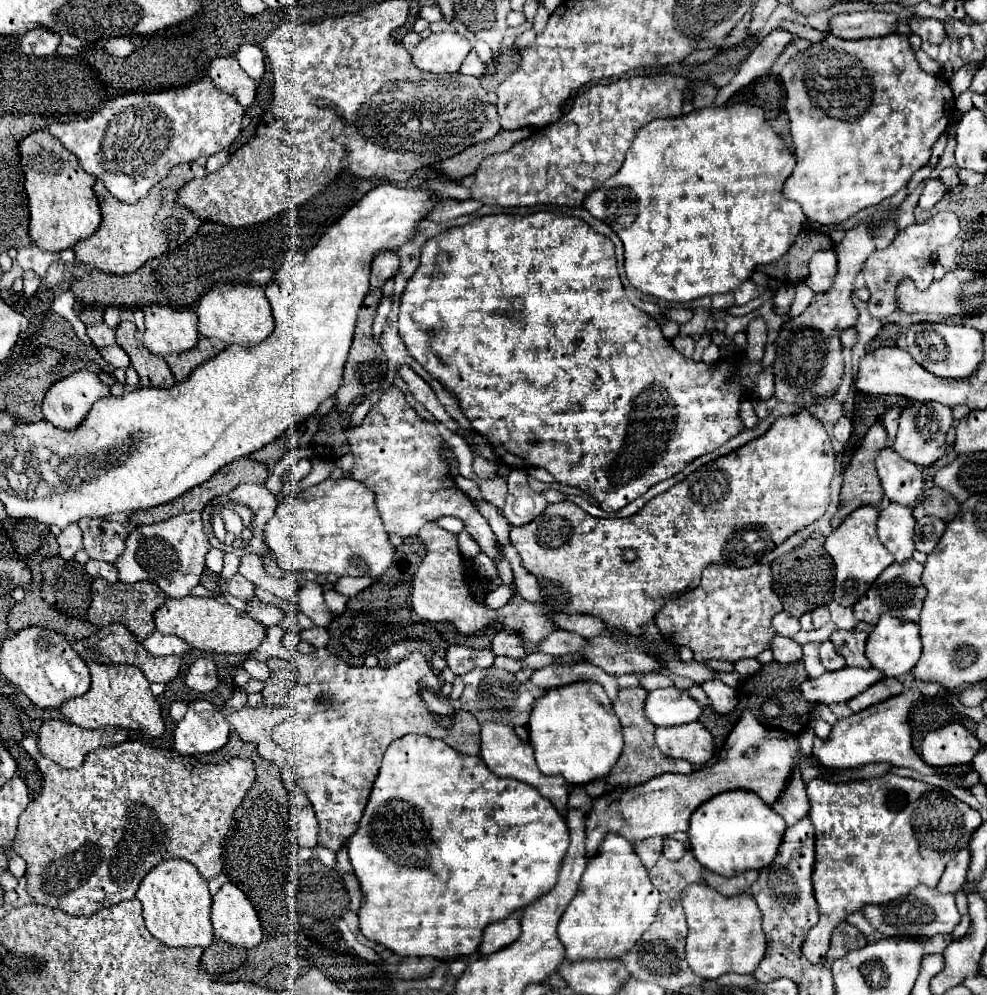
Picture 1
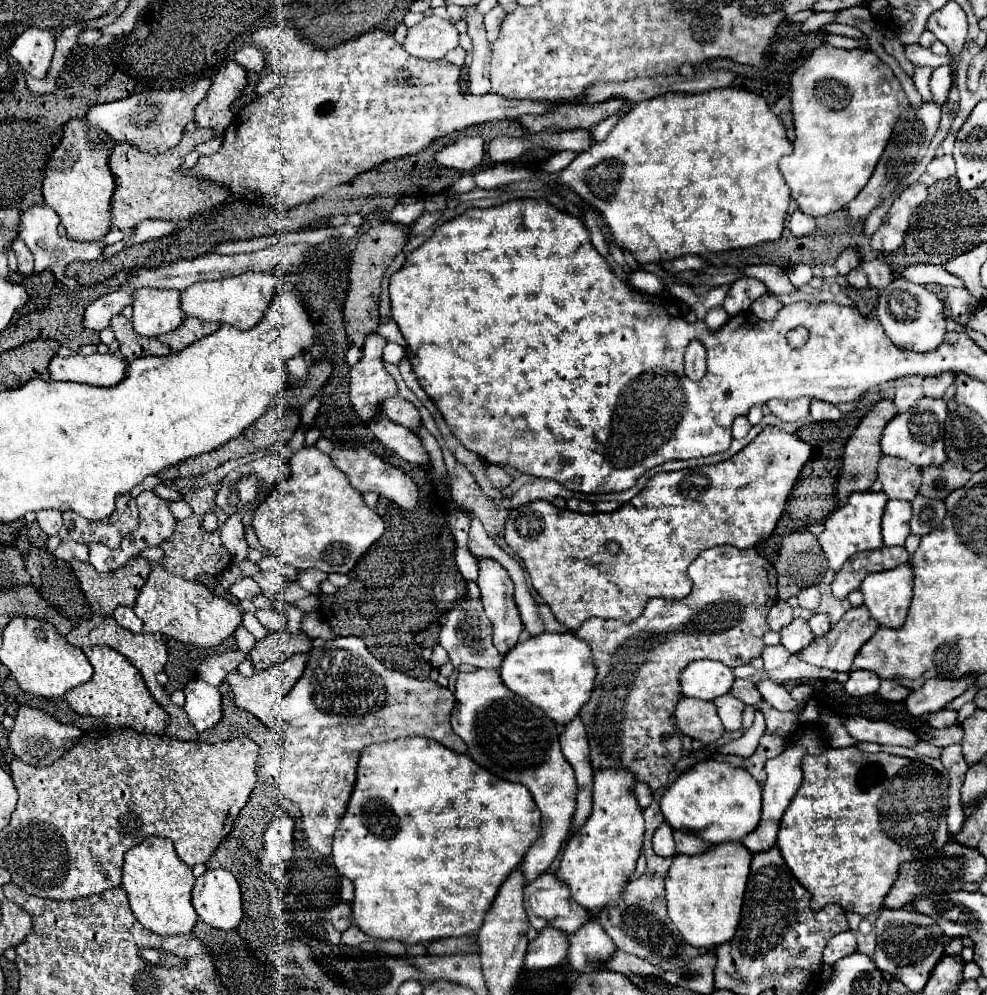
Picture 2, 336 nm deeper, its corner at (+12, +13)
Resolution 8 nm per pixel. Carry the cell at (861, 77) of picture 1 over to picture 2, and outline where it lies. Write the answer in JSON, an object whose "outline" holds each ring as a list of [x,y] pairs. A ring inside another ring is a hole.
{"outline":[[[834,45],[818,47],[812,57],[792,75],[792,113],[796,127],[794,153],[780,159],[780,173],[788,183],[792,197],[802,213],[810,217],[828,215],[844,209],[868,183],[874,167],[892,135],[896,117],[908,107],[908,97],[892,69],[872,51],[838,49]]]}

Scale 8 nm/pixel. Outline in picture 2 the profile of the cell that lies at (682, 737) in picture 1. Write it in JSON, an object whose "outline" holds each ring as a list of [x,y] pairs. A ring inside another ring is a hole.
{"outline":[[[684,697],[676,707],[676,721],[684,735],[700,739],[706,745],[718,741],[724,733],[724,725],[712,701]]]}

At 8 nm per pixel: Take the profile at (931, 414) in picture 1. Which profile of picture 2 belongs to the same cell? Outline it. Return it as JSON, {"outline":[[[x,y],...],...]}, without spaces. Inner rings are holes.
{"outline":[[[924,397],[920,405],[916,405],[916,409],[898,413],[898,417],[884,427],[882,453],[906,459],[918,467],[942,465],[944,461],[948,461],[944,451],[944,421],[946,421],[946,401],[942,397],[938,399]]]}

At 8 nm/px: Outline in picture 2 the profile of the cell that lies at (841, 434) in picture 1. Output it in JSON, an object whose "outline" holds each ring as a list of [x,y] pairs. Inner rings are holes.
{"outline":[[[812,399],[810,415],[814,417],[814,421],[838,421],[842,417],[842,413],[838,411],[836,405],[826,403],[826,401],[818,401],[818,399]]]}

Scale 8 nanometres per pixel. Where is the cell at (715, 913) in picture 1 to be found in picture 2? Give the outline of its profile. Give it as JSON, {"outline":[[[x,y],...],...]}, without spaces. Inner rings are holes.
{"outline":[[[742,843],[712,845],[712,849],[700,855],[674,855],[666,875],[668,917],[690,945],[712,949],[734,937],[750,873],[750,859],[752,853]]]}

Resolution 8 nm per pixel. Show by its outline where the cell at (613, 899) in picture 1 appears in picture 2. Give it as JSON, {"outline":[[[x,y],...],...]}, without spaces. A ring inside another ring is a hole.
{"outline":[[[598,769],[594,775],[594,805],[588,821],[574,831],[564,847],[556,875],[570,887],[574,901],[584,909],[614,905],[628,883],[642,849],[644,819],[634,795],[636,779],[630,771]]]}

